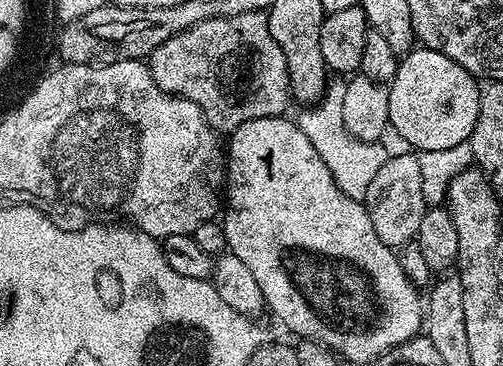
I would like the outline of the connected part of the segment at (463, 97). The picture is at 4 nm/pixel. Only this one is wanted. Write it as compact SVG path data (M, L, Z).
M424 46L414 47L400 57L395 78L388 85L392 131L397 131L410 144L408 147L418 153L446 150L468 141L479 118L483 88L477 84L478 77L447 58L447 54Z

